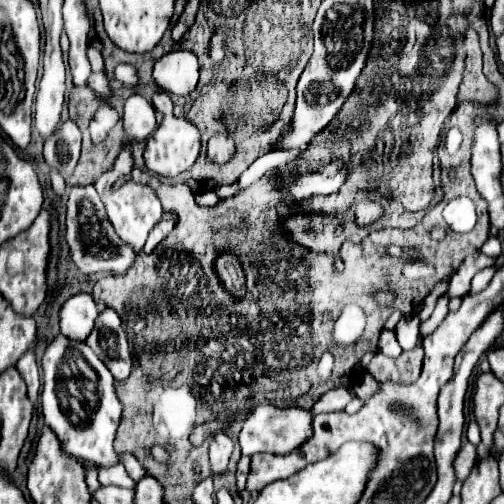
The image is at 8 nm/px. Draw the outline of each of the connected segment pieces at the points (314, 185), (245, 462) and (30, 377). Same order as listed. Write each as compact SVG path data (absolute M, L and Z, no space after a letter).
M340 161L332 163L332 171L324 171L324 169L330 169L330 163L316 173L306 173L302 177L296 177L296 181L286 187L288 195L292 199L304 199L314 193L320 193L320 195L336 193L342 187L344 177L348 175L348 169Z
M240 457L238 461L238 469L236 469L236 487L242 485L242 489L238 489L240 493L244 491L244 483L246 483L246 477L248 477L248 471L250 471L250 457Z
M32 350L25 352L25 354L17 362L16 368L22 375L22 378L27 385L28 397L30 401L32 401L34 406L37 406L41 381L34 352Z

